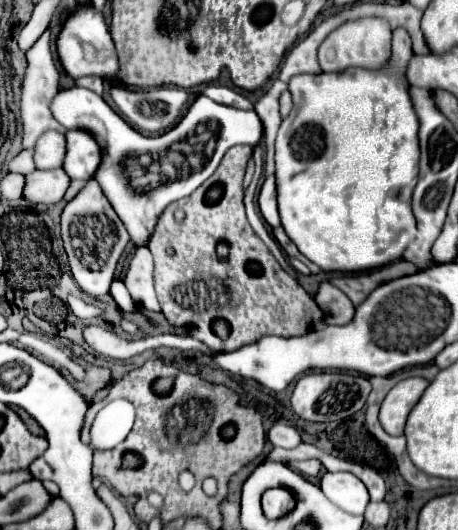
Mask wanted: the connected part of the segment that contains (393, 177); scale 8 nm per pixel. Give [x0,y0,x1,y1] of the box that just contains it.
[276,28,418,272]

